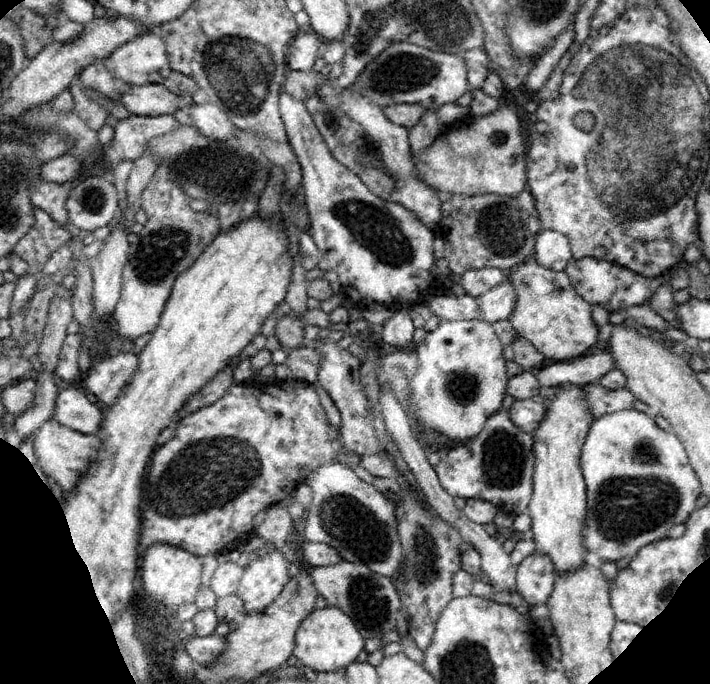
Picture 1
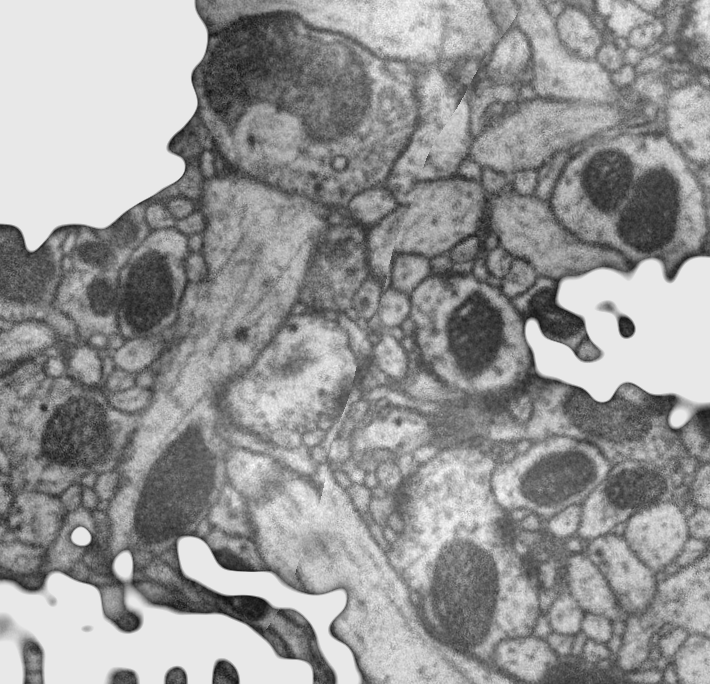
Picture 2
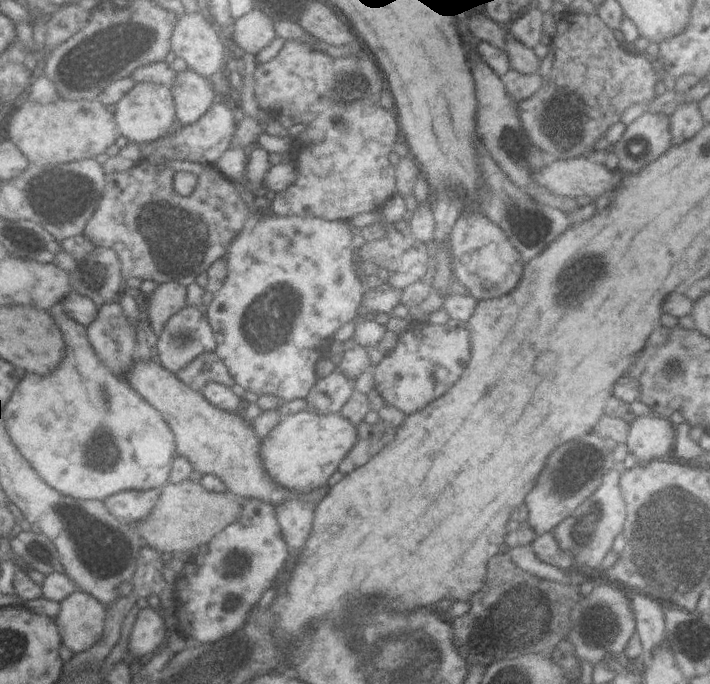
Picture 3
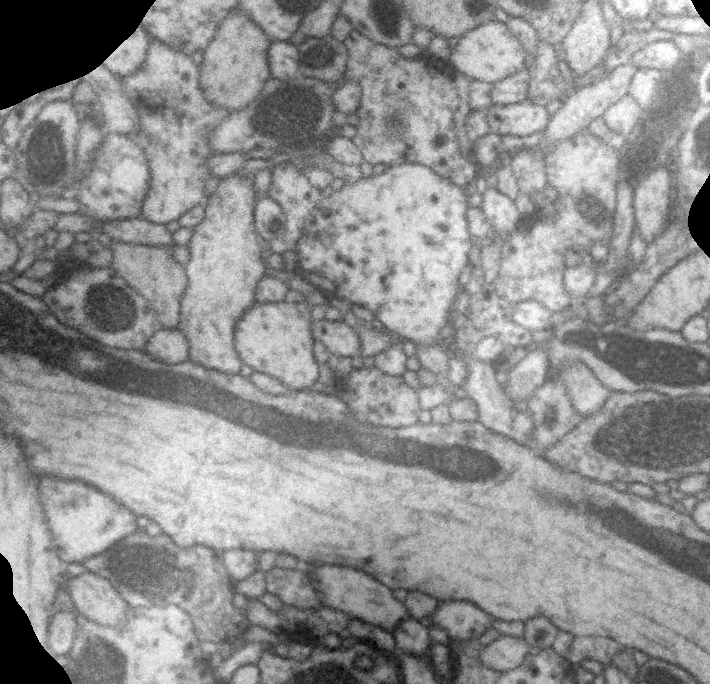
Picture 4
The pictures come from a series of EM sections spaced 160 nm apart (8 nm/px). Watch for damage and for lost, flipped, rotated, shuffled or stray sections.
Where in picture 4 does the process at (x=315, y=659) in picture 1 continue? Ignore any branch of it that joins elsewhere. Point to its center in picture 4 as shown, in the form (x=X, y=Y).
(x=487, y=54)

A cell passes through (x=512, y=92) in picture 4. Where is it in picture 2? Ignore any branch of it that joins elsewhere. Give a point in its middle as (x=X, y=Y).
(x=633, y=585)

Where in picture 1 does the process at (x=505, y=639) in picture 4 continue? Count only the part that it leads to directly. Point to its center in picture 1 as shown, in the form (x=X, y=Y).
(x=144, y=59)

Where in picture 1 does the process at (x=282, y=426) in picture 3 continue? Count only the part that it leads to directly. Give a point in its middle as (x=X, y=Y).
(x=548, y=312)

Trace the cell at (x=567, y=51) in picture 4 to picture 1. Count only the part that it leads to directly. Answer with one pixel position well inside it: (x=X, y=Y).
(x=260, y=582)

